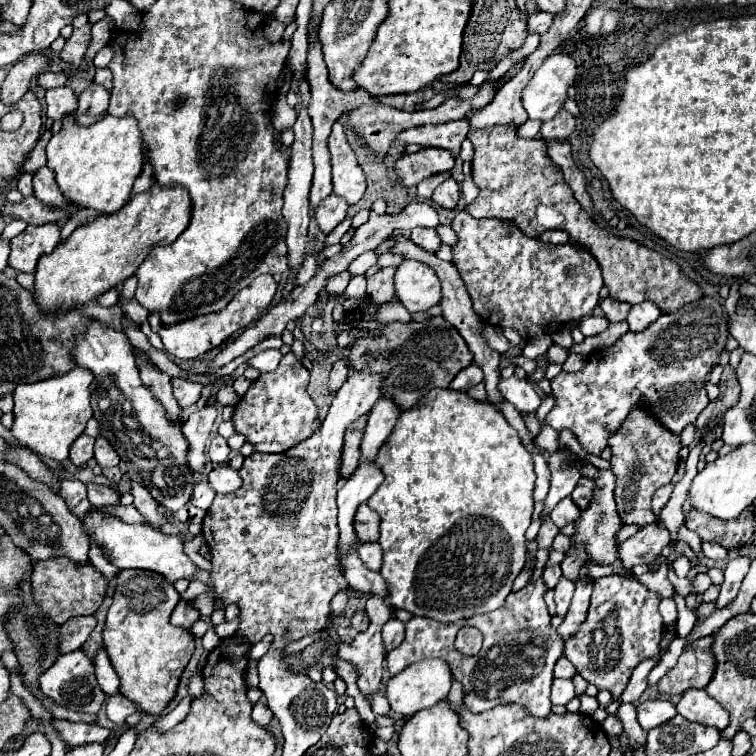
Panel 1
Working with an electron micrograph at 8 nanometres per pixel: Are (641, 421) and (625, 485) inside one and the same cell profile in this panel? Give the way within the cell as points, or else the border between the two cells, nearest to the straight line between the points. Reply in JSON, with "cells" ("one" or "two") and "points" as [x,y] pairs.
{"cells":"one","points":[[627,452]]}

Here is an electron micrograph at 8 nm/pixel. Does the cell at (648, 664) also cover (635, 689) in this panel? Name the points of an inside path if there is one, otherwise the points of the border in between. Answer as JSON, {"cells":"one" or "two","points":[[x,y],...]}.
{"cells":"one","points":[[635,686]]}

